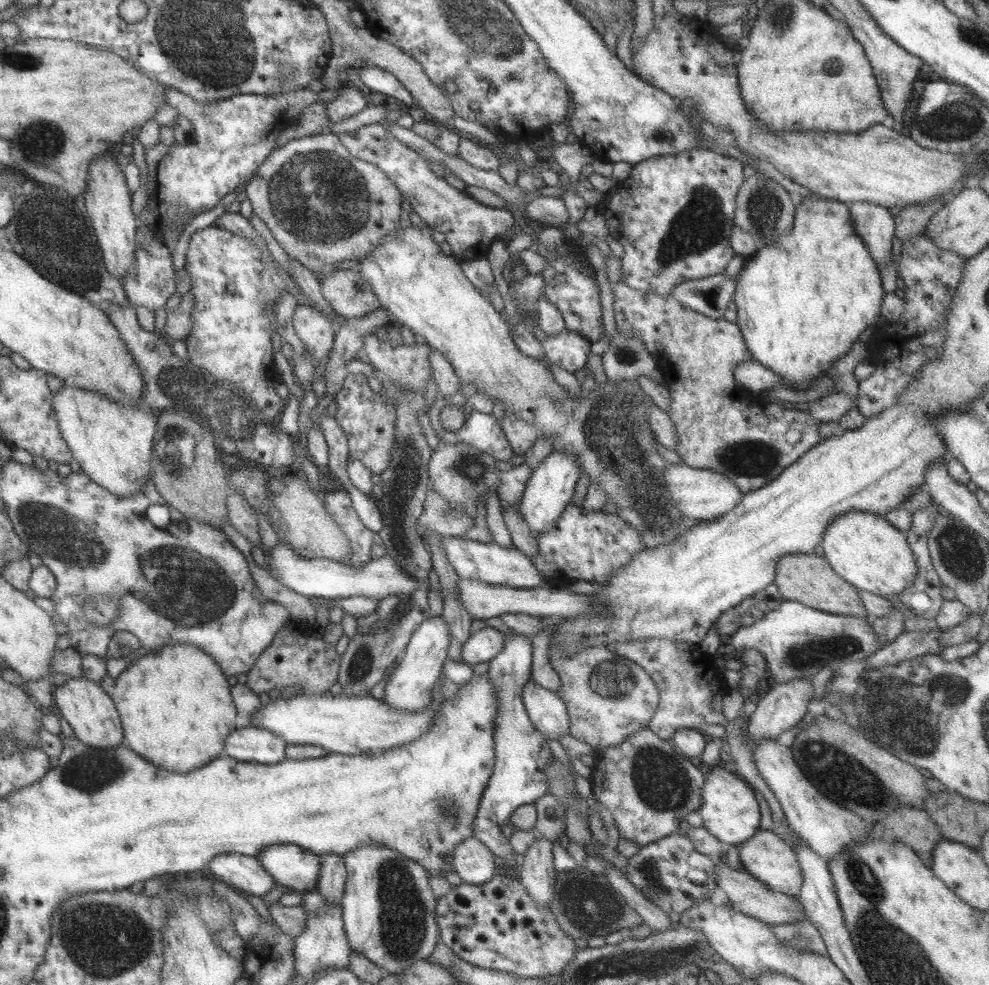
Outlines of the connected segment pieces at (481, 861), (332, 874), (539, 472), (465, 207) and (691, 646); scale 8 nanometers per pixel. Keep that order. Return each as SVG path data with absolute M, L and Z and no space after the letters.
M469 837L453 849L452 870L462 883L479 886L495 874L495 862L489 849L475 837Z
M324 854L320 856L321 866L317 880L322 901L328 906L340 904L345 889L346 870L342 855Z
M566 450L552 451L537 467L532 468L516 509L534 536L547 530L547 527L560 517L563 509L571 504L572 494L581 474L578 460Z
M384 122L340 132L338 139L353 158L370 162L384 172L428 228L445 234L444 247L458 262L486 259L489 245L512 227L514 220L510 208L485 206L464 190L450 186L445 179L429 169L421 155L391 136Z
M650 638L624 640L607 647L638 664L656 684L660 696L658 707L646 726L658 738L670 740L681 728L699 730L702 724L726 724L726 718L721 713L721 698L728 693L729 688L723 672L715 666L713 656L701 651L698 643Z

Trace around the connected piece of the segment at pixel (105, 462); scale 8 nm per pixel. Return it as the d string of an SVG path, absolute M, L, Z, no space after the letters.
M65 384L59 393L51 394L51 406L72 460L78 462L79 470L95 484L115 496L127 496L150 480L157 412L147 413L137 405L115 403L90 390L70 388Z

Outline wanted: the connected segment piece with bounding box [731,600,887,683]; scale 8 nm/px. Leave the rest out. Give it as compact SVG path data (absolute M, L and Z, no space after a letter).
M784 600L775 610L763 614L761 619L753 620L746 627L740 626L731 634L731 644L735 648L757 650L764 658L766 675L772 676L777 683L791 682L802 676L813 676L825 666L835 671L844 662L863 660L885 643L887 642L879 642L874 637L867 619L857 620L850 616L827 614L791 600Z

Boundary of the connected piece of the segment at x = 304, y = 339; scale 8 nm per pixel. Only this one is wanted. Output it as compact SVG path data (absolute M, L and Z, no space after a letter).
M298 305L292 316L292 326L308 353L324 363L334 342L332 323L311 306Z

